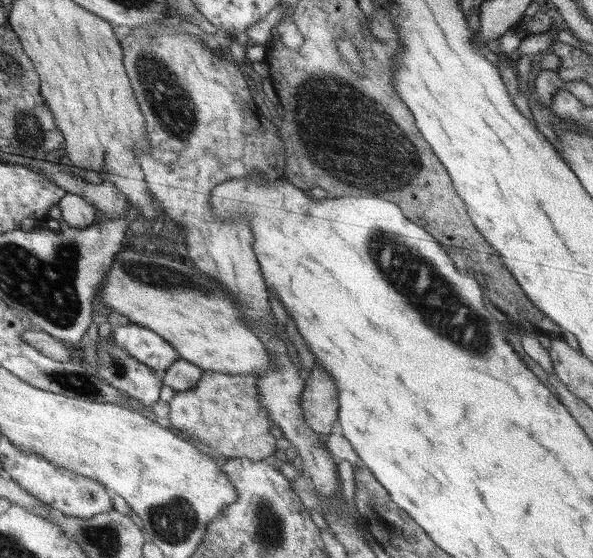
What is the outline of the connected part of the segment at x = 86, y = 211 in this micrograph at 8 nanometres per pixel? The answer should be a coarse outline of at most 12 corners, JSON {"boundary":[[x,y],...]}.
{"boundary":[[75,193],[59,200],[63,221],[85,229],[100,220],[95,206]]}

